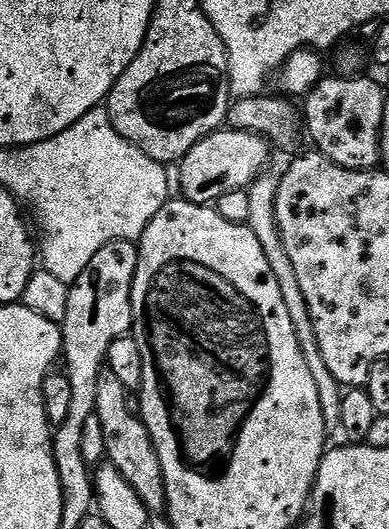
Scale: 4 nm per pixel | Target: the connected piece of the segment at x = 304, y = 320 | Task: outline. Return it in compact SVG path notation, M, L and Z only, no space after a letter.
M268 167L257 176L256 181L251 188L251 213L249 214L248 226L251 233L255 233L259 243L263 246L263 253L270 262L271 273L275 276L275 281L279 284L279 291L286 302L287 313L291 317L291 323L295 328L296 340L299 341L299 347L303 351L304 361L307 362L307 369L311 372L311 377L315 380L316 388L319 389L320 407L323 409L326 430L335 431L341 426L342 407L341 401L343 391L340 384L335 381L331 375L323 355L319 352L318 341L316 339L312 319L308 311L308 305L304 299L303 291L299 287L299 279L292 268L291 259L287 256L287 251L283 248L280 233L278 233L277 218L275 217L275 197L278 195L279 181L281 180L280 168Z

